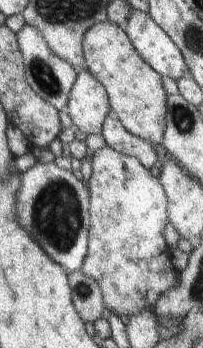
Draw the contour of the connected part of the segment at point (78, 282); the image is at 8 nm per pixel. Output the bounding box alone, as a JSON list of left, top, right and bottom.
[67,273,104,323]

